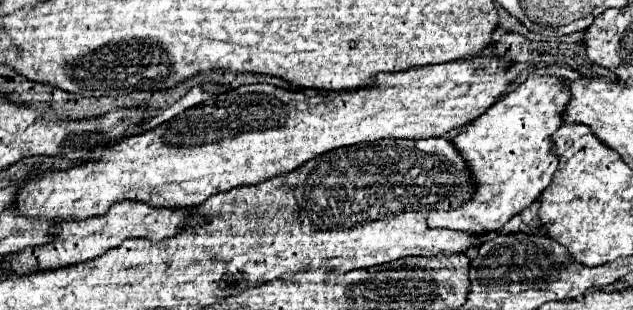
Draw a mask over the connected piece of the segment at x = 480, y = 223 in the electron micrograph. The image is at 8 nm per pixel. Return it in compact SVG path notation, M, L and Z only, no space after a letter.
M532 74L526 82L522 82L516 90L500 98L496 106L488 108L488 114L484 118L478 118L472 122L472 126L466 126L460 134L450 138L454 142L456 150L460 150L460 156L468 162L468 168L472 170L472 184L474 194L468 202L464 202L460 208L452 212L430 212L426 222L430 228L450 228L450 230L462 230L466 234L488 234L488 232L500 232L504 224L520 214L524 208L528 208L542 190L550 184L552 174L556 172L558 158L552 154L552 134L562 124L562 110L568 104L568 90L562 86L560 78L556 76L538 76Z

